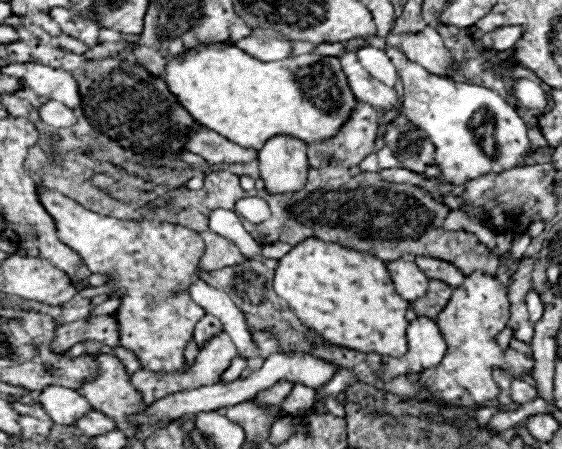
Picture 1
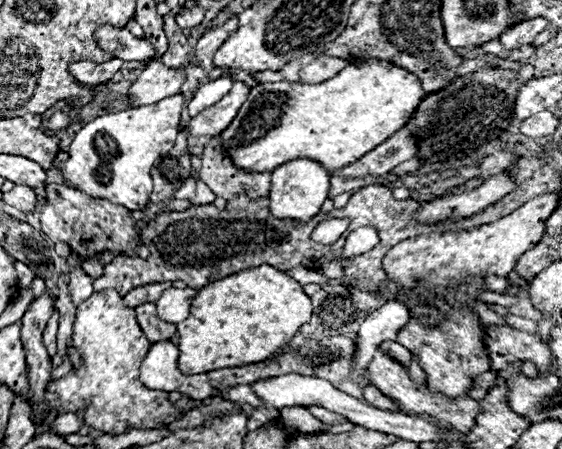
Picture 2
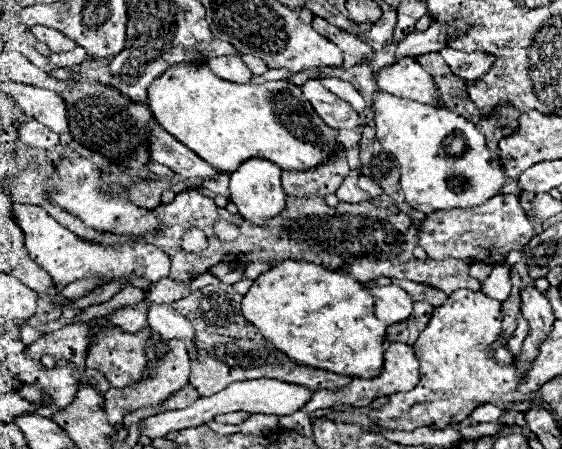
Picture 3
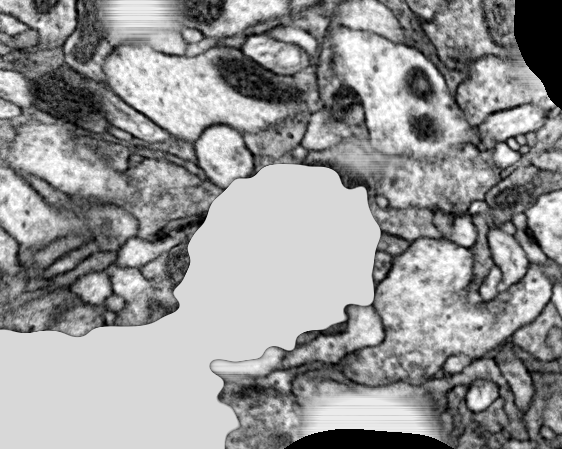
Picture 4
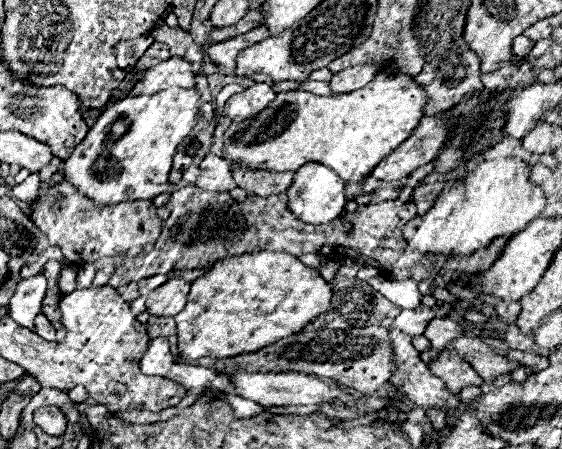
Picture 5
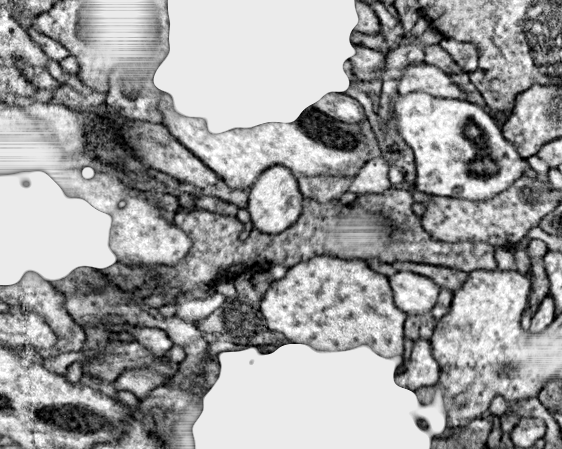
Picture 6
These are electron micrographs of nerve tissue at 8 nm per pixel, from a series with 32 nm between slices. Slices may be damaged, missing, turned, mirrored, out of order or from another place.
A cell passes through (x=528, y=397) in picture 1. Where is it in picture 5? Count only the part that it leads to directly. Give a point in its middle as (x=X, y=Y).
(x=79, y=394)

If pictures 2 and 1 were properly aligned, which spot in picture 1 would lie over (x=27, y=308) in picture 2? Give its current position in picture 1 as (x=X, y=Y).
(x=561, y=289)

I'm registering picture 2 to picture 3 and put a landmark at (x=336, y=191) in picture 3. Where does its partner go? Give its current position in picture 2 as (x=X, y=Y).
(x=215, y=196)

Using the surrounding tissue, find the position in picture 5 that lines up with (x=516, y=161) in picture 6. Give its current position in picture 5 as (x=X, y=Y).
(x=71, y=162)

